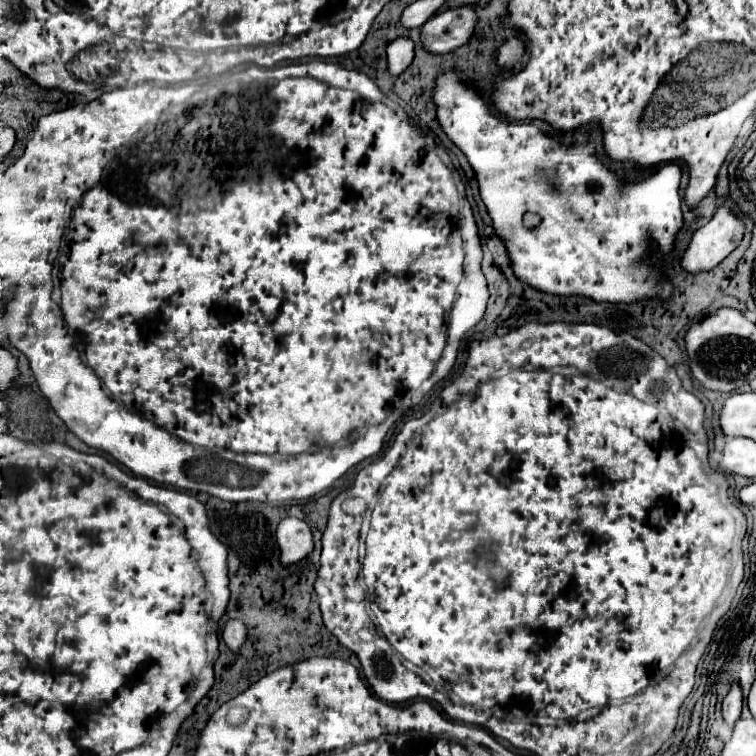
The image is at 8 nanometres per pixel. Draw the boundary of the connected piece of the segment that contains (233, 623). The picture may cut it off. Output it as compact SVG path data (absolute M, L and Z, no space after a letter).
M227 620L225 626L223 626L223 632L221 632L225 644L237 652L241 648L241 644L245 642L245 636L247 636L247 628L241 620Z

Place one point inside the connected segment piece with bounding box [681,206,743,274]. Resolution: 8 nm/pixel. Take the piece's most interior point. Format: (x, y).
(710, 244)

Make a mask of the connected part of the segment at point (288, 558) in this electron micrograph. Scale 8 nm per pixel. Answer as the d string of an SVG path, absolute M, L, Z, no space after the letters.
M287 516L277 524L275 540L279 546L279 562L283 566L299 564L313 552L311 528L303 520L293 516Z

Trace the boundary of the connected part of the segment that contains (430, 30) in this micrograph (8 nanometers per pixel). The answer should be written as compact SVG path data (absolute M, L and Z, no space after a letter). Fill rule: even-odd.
M471 6L445 10L431 16L419 34L423 50L431 54L445 54L463 46L475 26L475 12Z

